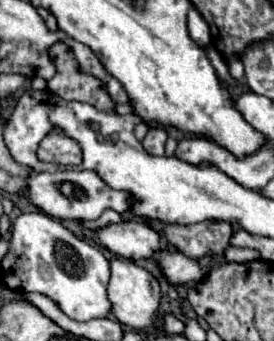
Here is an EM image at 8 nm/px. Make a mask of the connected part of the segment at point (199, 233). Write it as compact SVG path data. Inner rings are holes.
M206 220L190 226L174 226L164 222L154 222L152 228L162 234L168 244L174 244L182 254L190 258L198 258L204 254L218 254L228 248L232 226L228 222Z

